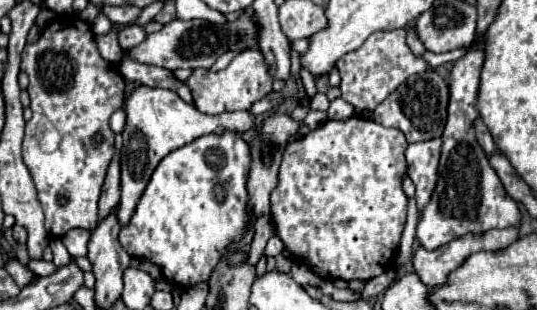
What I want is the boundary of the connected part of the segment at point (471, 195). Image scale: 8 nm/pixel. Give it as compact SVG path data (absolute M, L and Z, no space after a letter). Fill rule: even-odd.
M486 38L482 42L472 44L468 52L454 62L454 68L448 78L450 104L446 128L442 134L444 144L438 168L438 184L416 228L416 238L426 250L434 250L468 232L484 232L490 228L506 228L512 224L520 224L518 204L506 194L506 190L502 190L502 182L498 174L494 174L490 160L478 146L474 134L474 120L480 116L476 100L480 90L480 72L484 66L484 48Z

